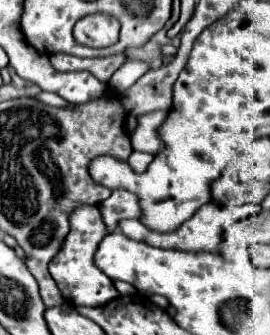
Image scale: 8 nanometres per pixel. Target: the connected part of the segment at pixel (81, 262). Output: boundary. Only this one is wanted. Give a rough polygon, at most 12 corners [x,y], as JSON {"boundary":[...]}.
{"boundary":[[96,206],[70,216],[50,274],[72,306],[118,298],[94,264],[106,226]]}

